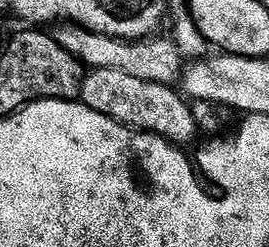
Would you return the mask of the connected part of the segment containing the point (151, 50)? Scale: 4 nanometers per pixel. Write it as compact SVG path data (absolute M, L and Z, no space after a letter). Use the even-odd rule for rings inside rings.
M69 23L59 24L53 30L52 36L60 43L60 47L64 47L64 51L68 51L68 55L72 55L91 70L100 68L119 70L132 75L133 78L144 79L147 83L169 86L173 86L184 72L182 53L178 49L178 44L169 36L155 35L147 37L145 41L121 41Z

